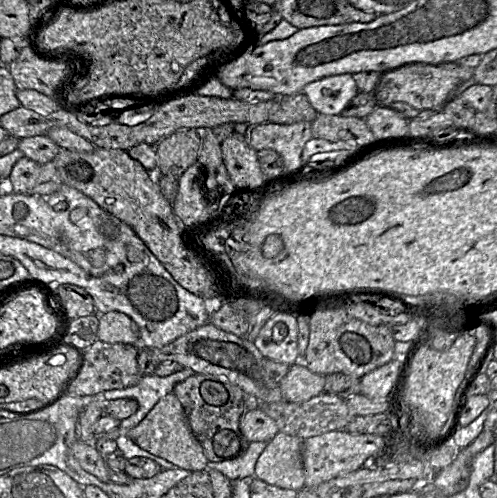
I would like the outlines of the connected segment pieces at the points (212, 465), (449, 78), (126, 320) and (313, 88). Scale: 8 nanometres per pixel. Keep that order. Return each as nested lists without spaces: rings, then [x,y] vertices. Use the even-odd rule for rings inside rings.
[[[269,441],[249,442],[245,454],[237,459],[224,462],[209,462],[206,471],[215,469],[226,476],[231,482],[247,476],[254,476],[255,465]]]
[[[458,61],[439,66],[409,66],[380,76],[375,92],[375,99],[380,105],[404,101],[415,109],[434,107],[438,105],[453,88],[459,87],[463,82],[471,78],[474,78],[474,69],[463,66]]]
[[[110,311],[99,315],[97,339],[105,343],[131,344],[140,347],[138,325],[126,314]]]
[[[353,74],[324,77],[303,88],[311,106],[319,114],[340,115],[344,107],[359,93]]]

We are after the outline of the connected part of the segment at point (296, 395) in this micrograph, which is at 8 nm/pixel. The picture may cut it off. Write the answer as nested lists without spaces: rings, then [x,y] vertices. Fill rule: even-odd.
[[[293,364],[279,382],[282,398],[288,402],[303,402],[324,392],[325,376],[311,372],[306,366]]]

